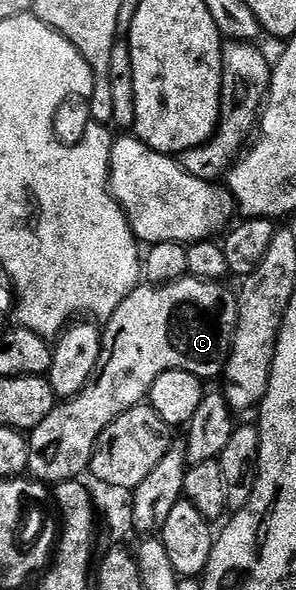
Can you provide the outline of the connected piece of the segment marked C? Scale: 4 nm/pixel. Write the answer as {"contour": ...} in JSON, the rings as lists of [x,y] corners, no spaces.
{"contour":[[[189,275],[167,285],[139,284],[116,307],[102,329],[102,346],[96,371],[88,379],[84,391],[75,397],[55,404],[54,409],[36,428],[29,430],[28,473],[35,482],[47,481],[50,487],[61,481],[77,481],[89,470],[92,455],[100,435],[124,411],[143,404],[150,396],[152,383],[164,375],[164,371],[188,371],[203,379],[221,378],[228,363],[238,322],[238,298],[235,290],[225,289],[225,284],[216,281],[201,281]]]}

